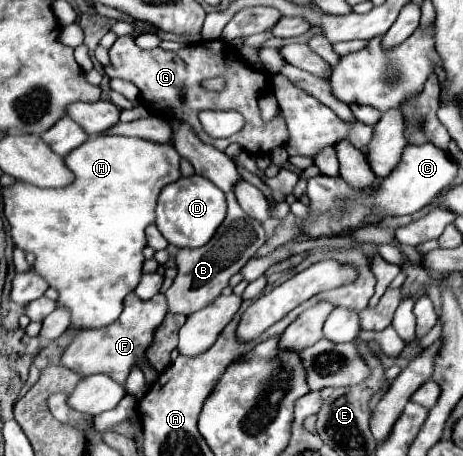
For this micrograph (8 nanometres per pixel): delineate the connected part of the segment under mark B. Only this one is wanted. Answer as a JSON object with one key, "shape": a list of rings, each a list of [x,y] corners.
{"shape":[[[232,192],[226,194],[226,200],[228,200],[228,214],[224,218],[224,222],[220,224],[220,228],[216,230],[214,238],[208,244],[204,244],[202,248],[196,248],[196,250],[184,248],[176,254],[178,276],[174,278],[174,284],[170,286],[170,290],[166,292],[168,312],[190,316],[196,310],[202,310],[204,306],[214,302],[222,294],[222,290],[228,286],[228,280],[236,272],[240,272],[240,268],[250,258],[254,258],[258,248],[266,242],[262,224],[246,216],[246,212],[240,208],[240,204]]]}

